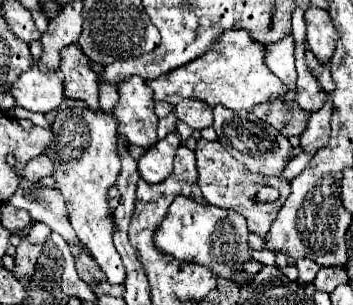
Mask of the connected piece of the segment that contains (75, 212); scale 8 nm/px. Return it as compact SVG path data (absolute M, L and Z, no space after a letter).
M58 110L52 124L52 144L46 152L48 158L54 160L52 178L56 180L56 188L62 192L68 220L80 240L80 244L90 252L94 262L104 272L110 284L124 284L126 270L120 254L112 244L114 236L114 212L108 206L108 190L116 184L120 174L120 160L116 156L116 120L106 112L90 112L90 110Z

